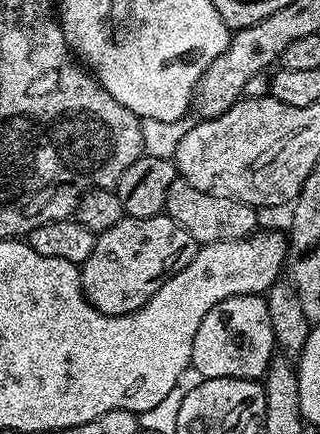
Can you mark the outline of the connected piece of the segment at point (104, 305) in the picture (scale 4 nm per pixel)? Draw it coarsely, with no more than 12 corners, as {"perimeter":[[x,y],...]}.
{"perimeter":[[162,212],[123,216],[80,263],[101,314],[143,308],[199,244]]}

